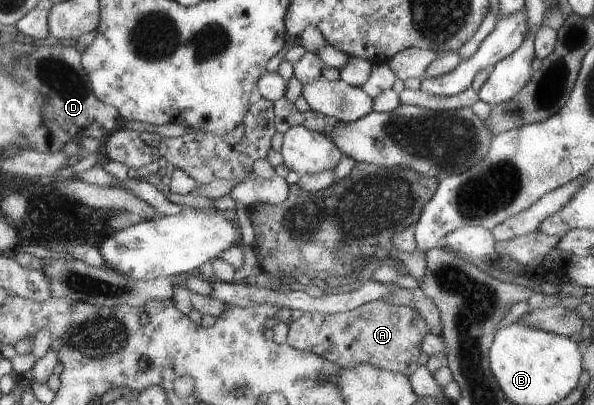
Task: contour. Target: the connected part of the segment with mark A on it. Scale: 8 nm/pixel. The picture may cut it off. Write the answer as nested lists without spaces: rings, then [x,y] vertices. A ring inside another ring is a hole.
[[[383,300],[369,301],[342,313],[303,312],[287,328],[285,343],[289,348],[316,354],[339,368],[370,364],[403,376],[413,374],[418,367],[421,338],[429,333],[429,326],[417,310]]]

